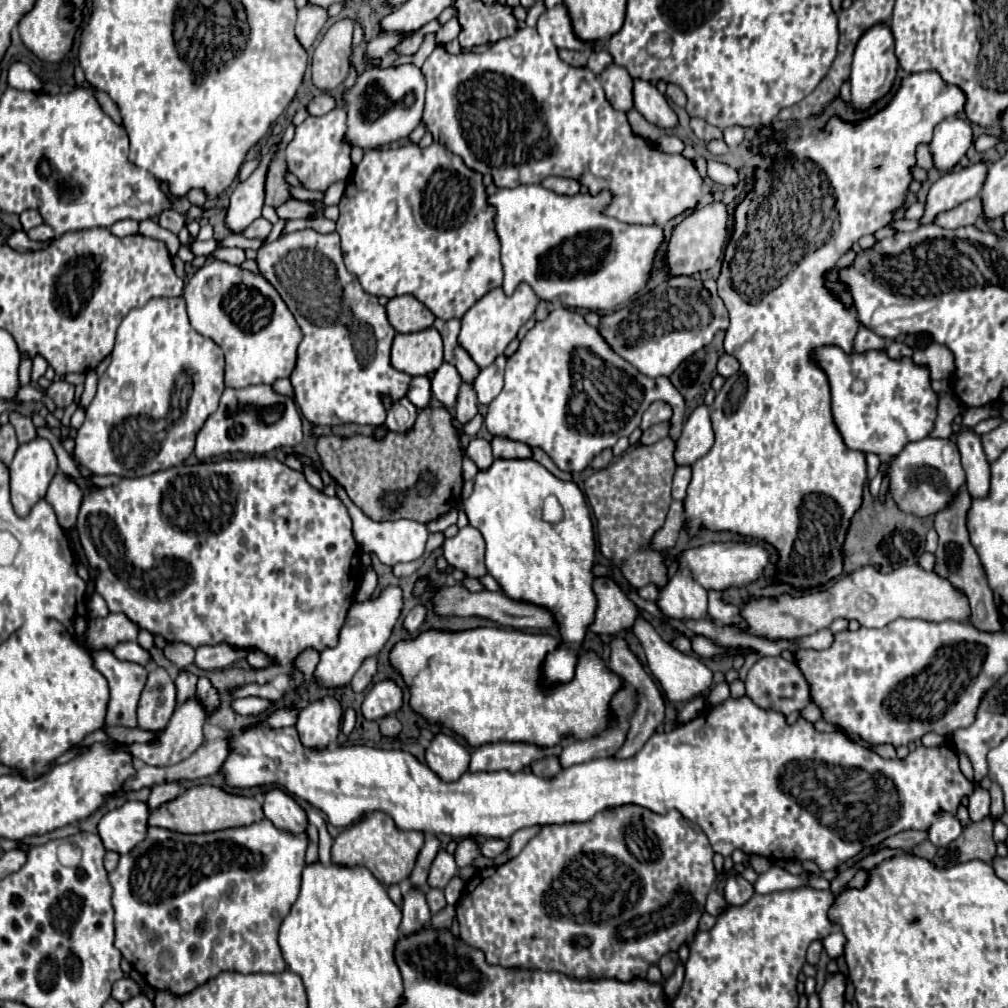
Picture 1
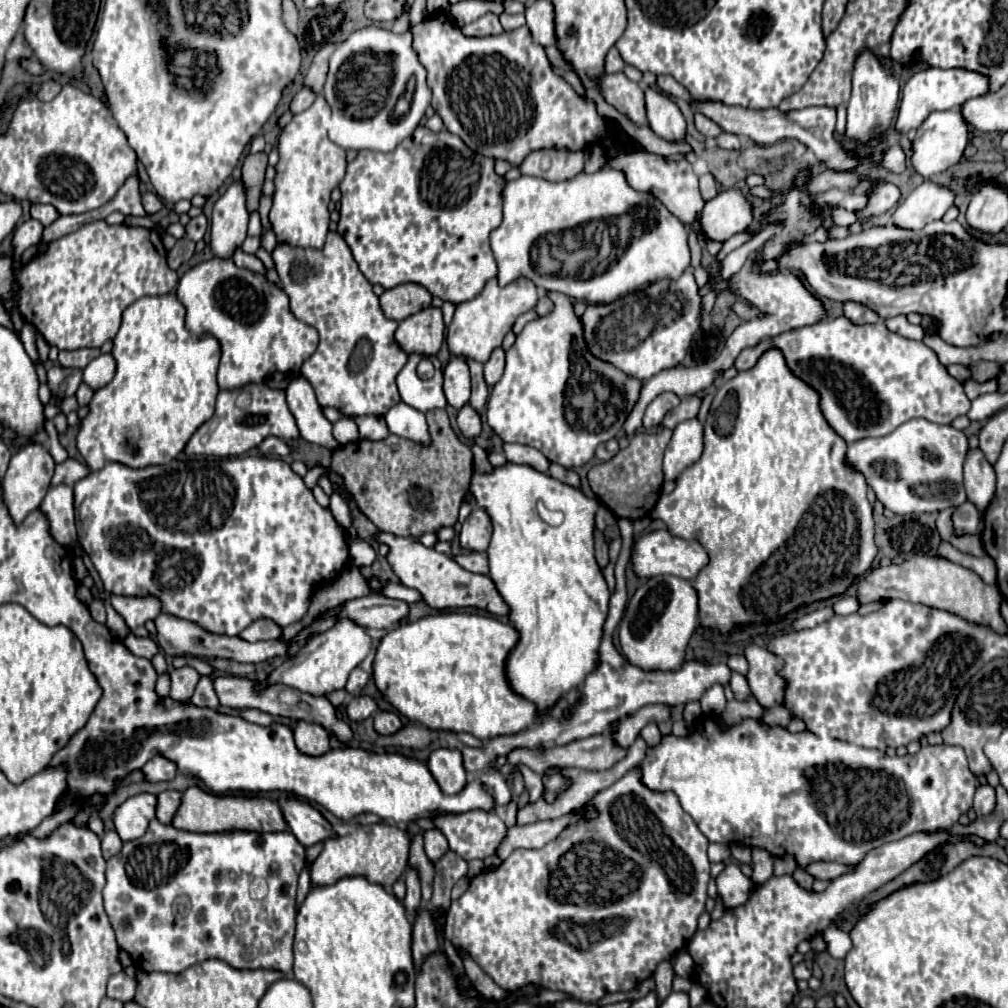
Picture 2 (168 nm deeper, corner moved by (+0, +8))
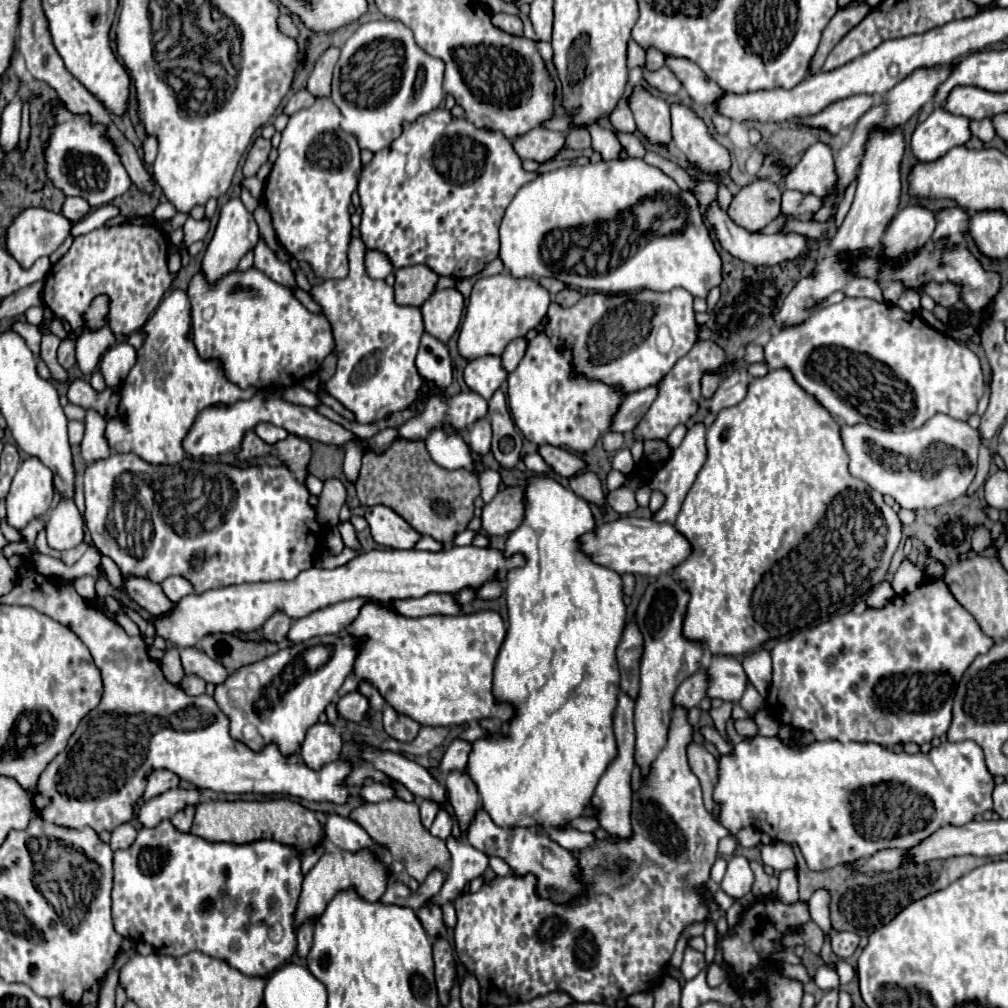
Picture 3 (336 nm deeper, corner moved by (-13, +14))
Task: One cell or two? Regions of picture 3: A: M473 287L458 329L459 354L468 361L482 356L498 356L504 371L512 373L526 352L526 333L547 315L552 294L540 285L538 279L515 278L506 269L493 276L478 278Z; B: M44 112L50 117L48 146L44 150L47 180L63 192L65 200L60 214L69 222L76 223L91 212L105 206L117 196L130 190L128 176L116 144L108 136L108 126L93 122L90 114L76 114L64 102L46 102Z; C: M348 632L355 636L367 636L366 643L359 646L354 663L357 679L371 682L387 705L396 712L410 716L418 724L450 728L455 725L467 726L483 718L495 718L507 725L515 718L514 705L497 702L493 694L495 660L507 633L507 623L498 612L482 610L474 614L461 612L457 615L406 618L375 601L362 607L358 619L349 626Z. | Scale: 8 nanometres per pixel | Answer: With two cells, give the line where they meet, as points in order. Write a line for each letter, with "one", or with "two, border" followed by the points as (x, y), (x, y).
A: two, border (525, 337), (515, 337), (504, 348), (499, 357)
B: two, border (65, 197), (81, 197), (91, 208)
C: one

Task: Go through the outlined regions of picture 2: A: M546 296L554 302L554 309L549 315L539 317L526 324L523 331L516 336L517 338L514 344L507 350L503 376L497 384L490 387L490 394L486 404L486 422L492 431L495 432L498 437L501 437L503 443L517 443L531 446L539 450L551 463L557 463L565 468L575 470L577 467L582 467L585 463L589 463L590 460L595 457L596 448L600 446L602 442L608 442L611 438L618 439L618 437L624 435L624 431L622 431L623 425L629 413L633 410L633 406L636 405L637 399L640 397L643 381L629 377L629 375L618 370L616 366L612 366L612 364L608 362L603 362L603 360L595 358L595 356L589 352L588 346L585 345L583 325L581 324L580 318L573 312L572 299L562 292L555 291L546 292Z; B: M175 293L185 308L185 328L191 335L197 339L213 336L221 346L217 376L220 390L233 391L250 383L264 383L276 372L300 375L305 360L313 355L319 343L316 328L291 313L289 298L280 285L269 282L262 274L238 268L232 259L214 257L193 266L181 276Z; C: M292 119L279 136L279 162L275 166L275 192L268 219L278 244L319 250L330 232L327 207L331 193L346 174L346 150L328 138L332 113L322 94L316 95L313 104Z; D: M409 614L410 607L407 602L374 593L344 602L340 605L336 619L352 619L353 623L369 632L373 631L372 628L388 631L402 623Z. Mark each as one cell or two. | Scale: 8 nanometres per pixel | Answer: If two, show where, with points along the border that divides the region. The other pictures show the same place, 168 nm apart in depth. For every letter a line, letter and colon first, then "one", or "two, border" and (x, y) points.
A: one
B: one
C: one
D: one

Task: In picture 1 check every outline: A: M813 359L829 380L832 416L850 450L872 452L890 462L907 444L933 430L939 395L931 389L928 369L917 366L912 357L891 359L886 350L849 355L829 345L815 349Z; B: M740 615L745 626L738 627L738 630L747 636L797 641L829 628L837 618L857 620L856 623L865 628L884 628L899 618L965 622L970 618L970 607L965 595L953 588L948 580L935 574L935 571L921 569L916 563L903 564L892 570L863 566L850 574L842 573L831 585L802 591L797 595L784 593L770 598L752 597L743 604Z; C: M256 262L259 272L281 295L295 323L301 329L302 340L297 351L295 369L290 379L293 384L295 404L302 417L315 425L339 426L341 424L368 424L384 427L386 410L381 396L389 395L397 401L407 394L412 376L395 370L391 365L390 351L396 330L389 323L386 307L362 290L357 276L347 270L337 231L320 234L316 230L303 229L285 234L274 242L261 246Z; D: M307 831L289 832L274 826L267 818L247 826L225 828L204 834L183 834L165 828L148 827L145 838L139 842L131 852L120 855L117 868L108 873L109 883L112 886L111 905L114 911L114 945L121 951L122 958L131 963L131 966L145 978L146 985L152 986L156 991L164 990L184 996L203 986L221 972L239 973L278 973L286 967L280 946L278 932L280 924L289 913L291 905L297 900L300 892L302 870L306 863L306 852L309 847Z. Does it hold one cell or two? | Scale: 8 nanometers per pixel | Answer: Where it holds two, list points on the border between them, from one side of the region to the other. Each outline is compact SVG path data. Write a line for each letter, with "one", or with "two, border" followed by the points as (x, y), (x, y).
A: one
B: one
C: one
D: one

